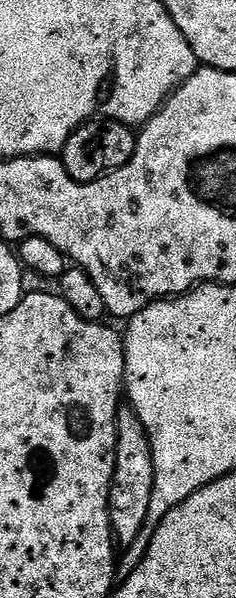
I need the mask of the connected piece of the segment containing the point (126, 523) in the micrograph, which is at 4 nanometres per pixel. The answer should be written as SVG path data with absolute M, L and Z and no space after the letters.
M130 405L120 406L117 425L117 445L115 446L115 482L111 484L111 530L114 538L124 548L137 541L137 533L149 517L149 501L153 498L153 449L151 438L147 436L145 425L137 417Z

